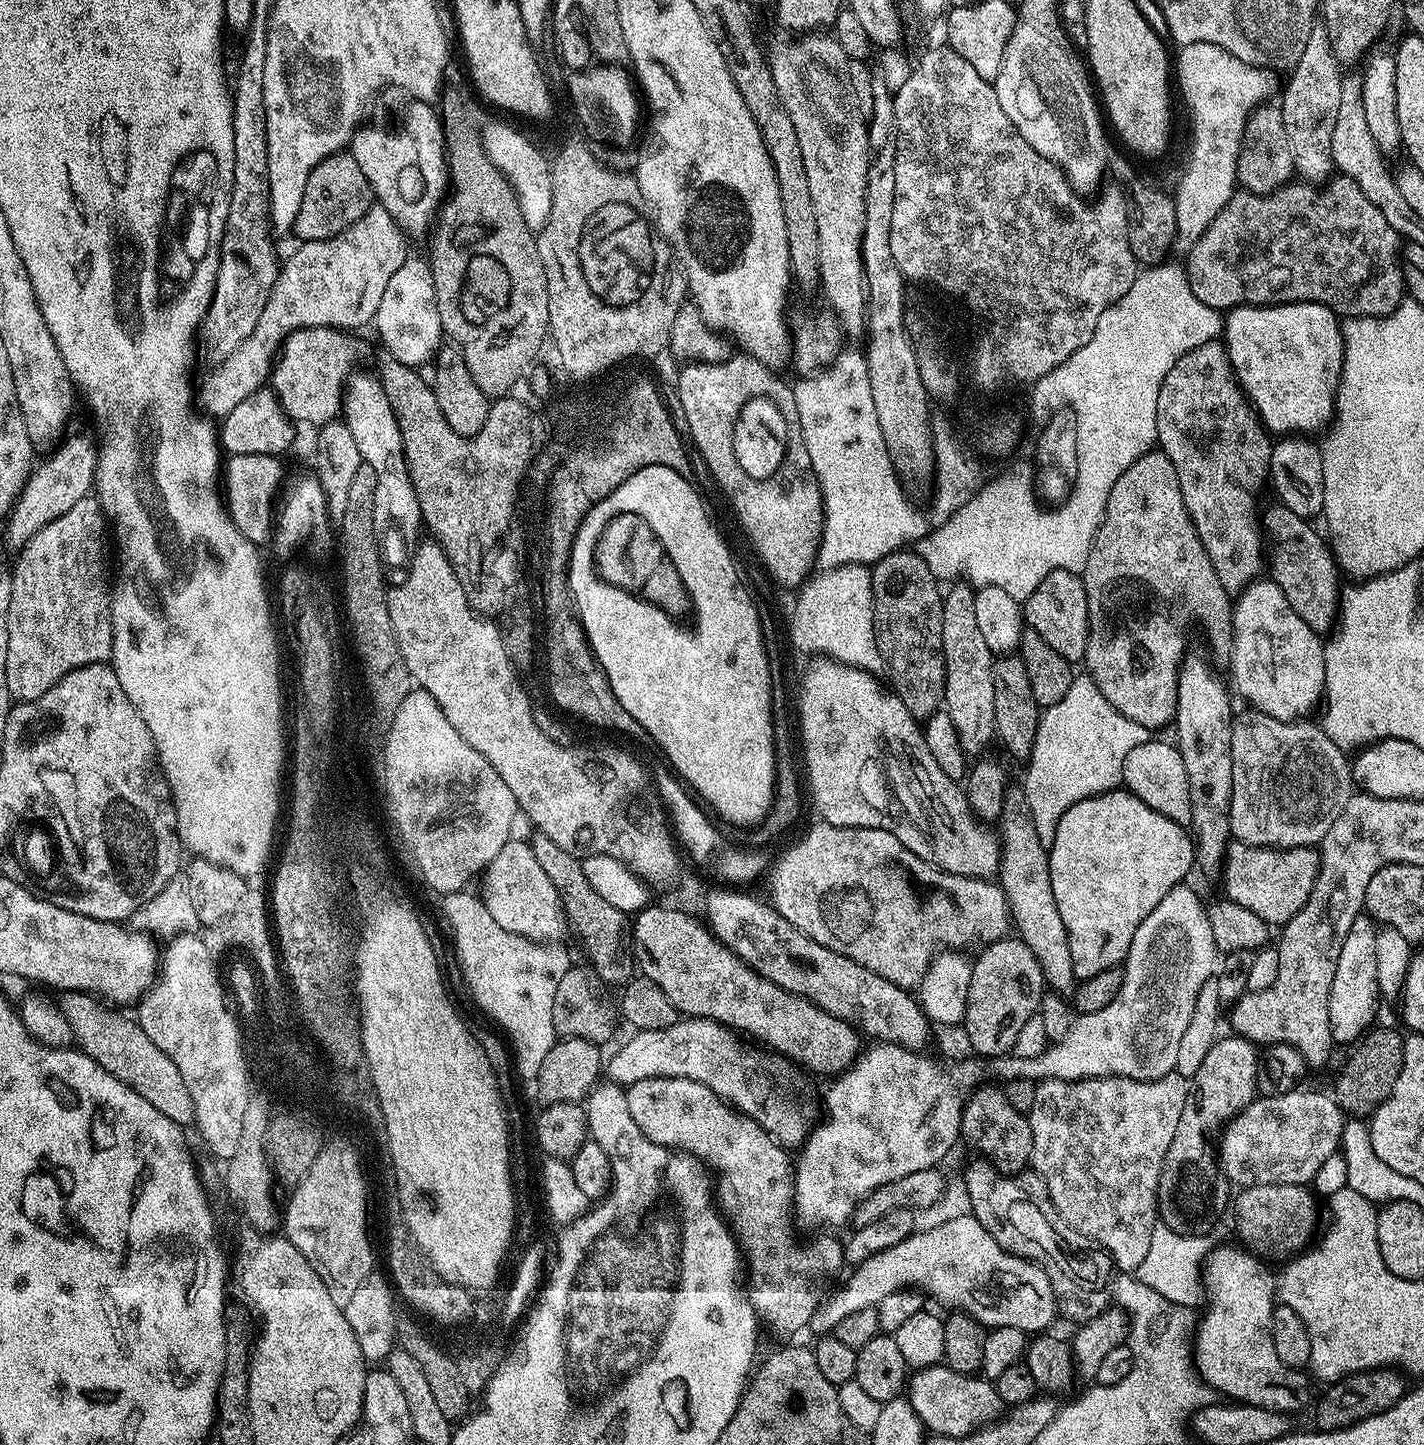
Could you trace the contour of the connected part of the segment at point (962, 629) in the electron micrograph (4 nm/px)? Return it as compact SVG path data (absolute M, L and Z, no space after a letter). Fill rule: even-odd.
M956 582L951 585L952 588L943 593L944 609L942 610L942 650L944 651L944 661L946 662L946 690L944 691L943 707L950 714L950 722L954 722L954 730L960 735L960 745L962 750L969 757L979 757L984 747L987 746L991 740L994 740L994 733L996 731L996 723L994 722L994 678L992 677L992 662L994 654L990 650L990 646L986 646L986 641L982 639L982 634L978 627L976 612L974 611L974 598L976 597L975 591L971 584L967 582Z

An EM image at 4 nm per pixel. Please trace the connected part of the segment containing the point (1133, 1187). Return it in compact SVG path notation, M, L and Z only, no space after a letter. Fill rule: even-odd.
M1177 1071L1157 1080L1131 1080L1121 1076L1110 1076L1094 1080L1041 1080L1036 1084L1036 1097L1032 1111L1027 1113L1032 1131L1031 1167L1046 1182L1046 1190L1062 1218L1071 1228L1078 1230L1086 1238L1100 1245L1109 1256L1113 1265L1121 1273L1135 1273L1142 1260L1149 1253L1150 1238L1158 1225L1158 1197L1160 1195L1160 1175L1162 1162L1166 1158L1166 1150L1170 1150L1170 1142L1174 1139L1174 1130L1178 1130L1178 1118L1182 1118L1182 1110L1188 1101L1190 1080L1179 1075Z

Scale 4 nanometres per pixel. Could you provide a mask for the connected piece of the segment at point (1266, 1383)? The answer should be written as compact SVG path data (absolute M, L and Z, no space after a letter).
M1216 1246L1207 1255L1202 1269L1203 1291L1212 1295L1212 1301L1208 1313L1201 1315L1196 1325L1194 1367L1209 1388L1219 1395L1221 1392L1221 1397L1229 1401L1297 1414L1313 1403L1314 1392L1312 1396L1311 1386L1304 1384L1310 1376L1278 1358L1272 1337L1277 1273L1264 1264L1256 1264L1257 1253L1244 1248Z

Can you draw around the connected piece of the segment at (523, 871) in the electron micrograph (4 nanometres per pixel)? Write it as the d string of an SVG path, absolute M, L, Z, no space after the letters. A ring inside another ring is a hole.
M527 839L508 840L506 846L498 850L498 858L494 858L494 862L490 862L490 866L484 869L483 880L484 905L486 910L490 910L494 922L502 926L502 930L525 936L535 944L561 943L564 931L568 932L570 928L568 917L564 914L564 907L554 882L550 882L548 875L542 871L542 866L539 865L538 858L534 858L534 850Z

